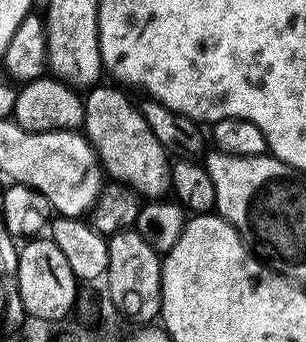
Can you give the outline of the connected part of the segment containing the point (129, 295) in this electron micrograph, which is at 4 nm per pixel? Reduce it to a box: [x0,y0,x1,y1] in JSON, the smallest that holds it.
[106,228,163,323]

